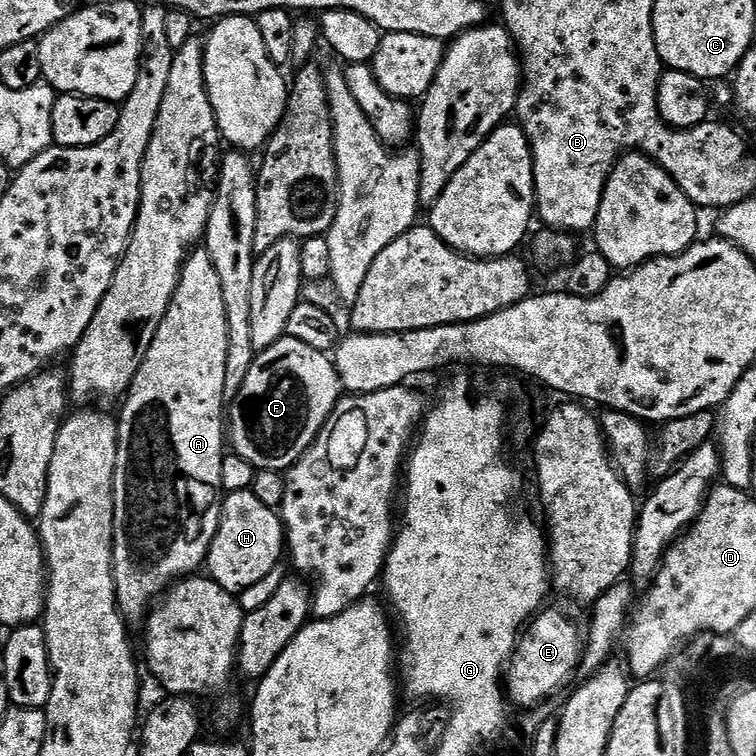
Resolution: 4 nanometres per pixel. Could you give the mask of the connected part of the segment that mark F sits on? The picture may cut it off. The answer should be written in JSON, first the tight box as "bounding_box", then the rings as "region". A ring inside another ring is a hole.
{"bounding_box":[226,335,341,473],"region":[[[285,335],[283,340],[274,342],[269,348],[259,349],[237,396],[230,401],[230,411],[226,416],[230,444],[236,447],[233,448],[235,455],[246,458],[246,462],[258,470],[265,468],[283,473],[298,463],[304,451],[316,441],[316,435],[328,421],[328,415],[341,395],[340,375],[336,373],[335,363],[325,353],[306,346],[306,342]]]}

